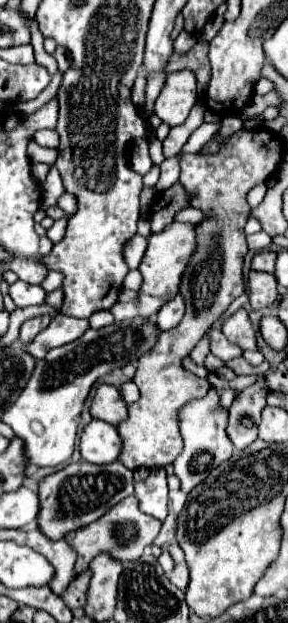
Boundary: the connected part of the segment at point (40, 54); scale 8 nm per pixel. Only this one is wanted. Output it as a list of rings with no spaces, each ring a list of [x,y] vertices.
[[[31,23],[31,45],[33,45],[35,53],[35,61],[37,64],[44,66],[51,76],[58,71],[57,63],[51,54],[48,54],[43,45],[43,37],[37,29],[37,23]]]

